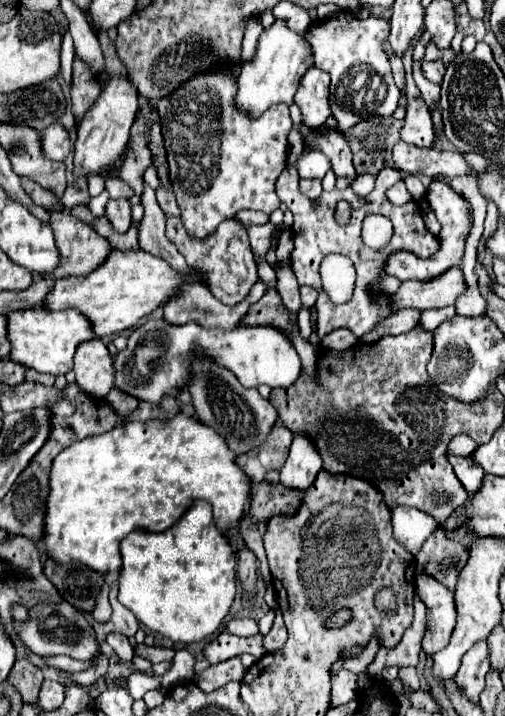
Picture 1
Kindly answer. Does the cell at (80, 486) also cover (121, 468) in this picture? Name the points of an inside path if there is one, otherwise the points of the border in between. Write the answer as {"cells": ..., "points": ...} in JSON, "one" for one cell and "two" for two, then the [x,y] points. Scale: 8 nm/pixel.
{"cells":"one","points":[[95,486]]}

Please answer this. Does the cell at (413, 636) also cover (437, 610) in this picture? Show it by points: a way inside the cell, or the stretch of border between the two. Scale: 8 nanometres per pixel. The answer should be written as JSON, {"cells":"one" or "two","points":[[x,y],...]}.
{"cells":"two","points":[[415,593],[417,593],[423,605],[426,605],[427,608],[427,628],[422,640],[422,651]]}

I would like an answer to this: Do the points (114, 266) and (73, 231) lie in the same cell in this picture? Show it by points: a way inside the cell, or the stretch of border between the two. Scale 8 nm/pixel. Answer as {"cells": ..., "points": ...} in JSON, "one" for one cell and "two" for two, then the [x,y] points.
{"cells":"two","points":[[57,279],[90,274],[90,272],[99,268],[99,265],[102,265],[103,261],[106,261],[106,258],[115,249]]}

